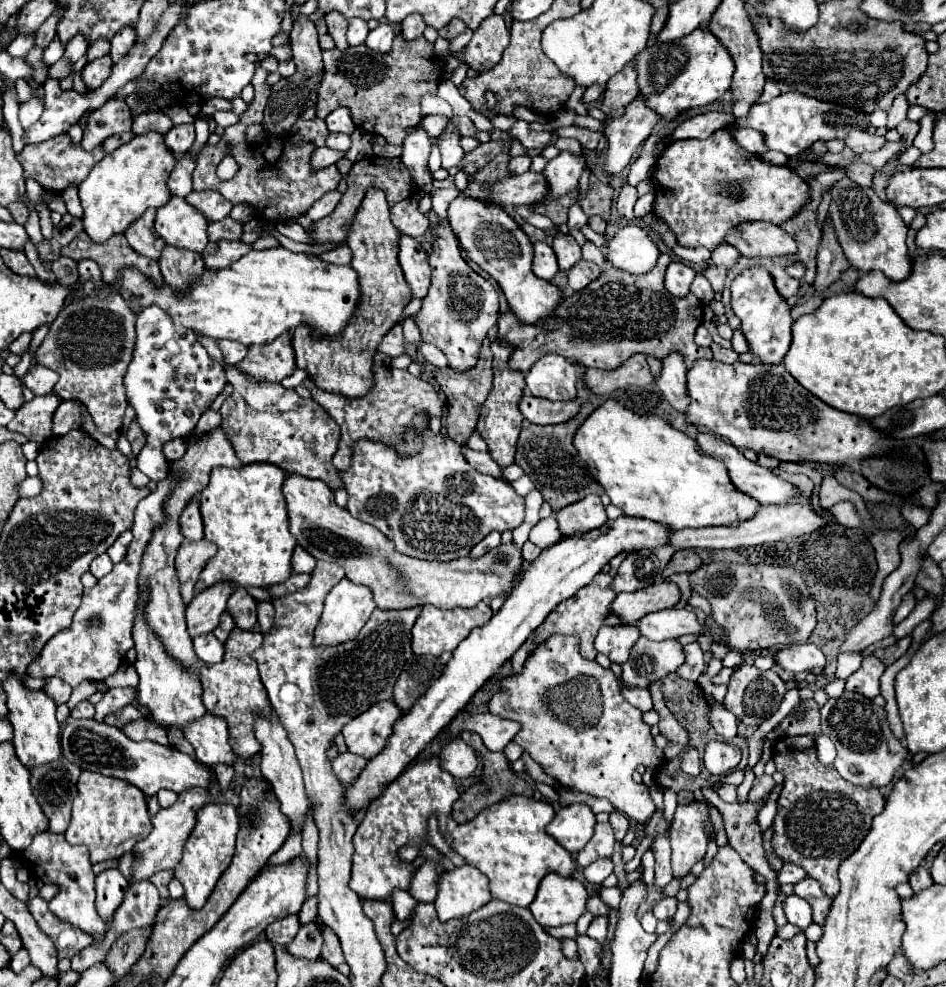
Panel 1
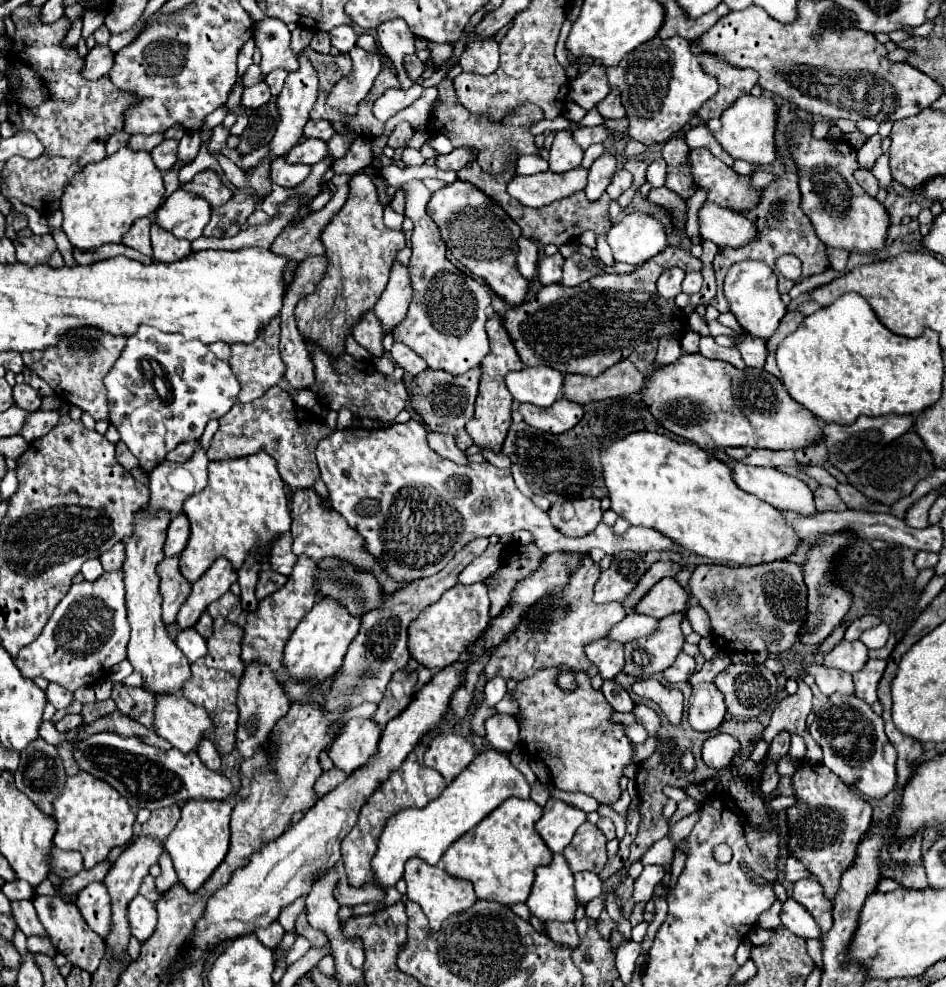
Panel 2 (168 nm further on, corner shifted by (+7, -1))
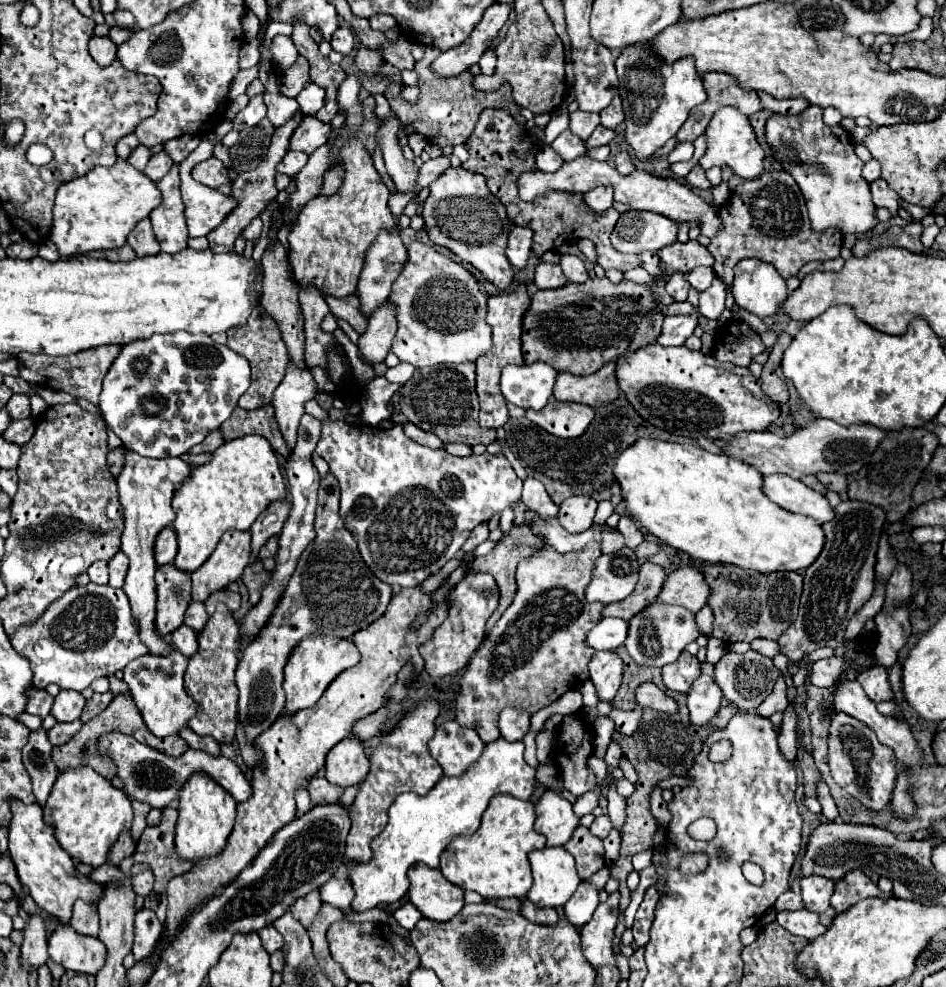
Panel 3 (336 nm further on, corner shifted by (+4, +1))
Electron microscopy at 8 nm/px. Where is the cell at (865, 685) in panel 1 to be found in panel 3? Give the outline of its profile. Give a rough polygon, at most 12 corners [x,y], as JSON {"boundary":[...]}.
{"boundary":[[869,666],[857,674],[873,702],[893,698],[885,666]]}

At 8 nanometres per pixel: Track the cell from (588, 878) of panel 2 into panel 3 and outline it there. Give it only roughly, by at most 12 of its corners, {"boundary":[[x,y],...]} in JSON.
{"boundary":[[603,868],[579,884],[565,904],[567,920],[581,928],[609,880]]}

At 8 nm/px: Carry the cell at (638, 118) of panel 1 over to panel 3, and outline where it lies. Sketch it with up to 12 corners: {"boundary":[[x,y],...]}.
{"boundary":[[599,186],[585,194],[591,210],[603,212],[613,204],[613,188]]}

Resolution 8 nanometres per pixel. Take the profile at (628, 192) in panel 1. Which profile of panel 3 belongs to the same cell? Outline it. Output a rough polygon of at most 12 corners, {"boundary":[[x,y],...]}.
{"boundary":[[625,150],[613,158],[615,170],[623,176],[635,172],[629,152]]}

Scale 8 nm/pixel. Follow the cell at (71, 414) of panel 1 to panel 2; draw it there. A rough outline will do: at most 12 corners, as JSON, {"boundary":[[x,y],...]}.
{"boundary":[[36,410],[28,414],[20,436],[26,442],[42,438],[56,426],[60,414]]}

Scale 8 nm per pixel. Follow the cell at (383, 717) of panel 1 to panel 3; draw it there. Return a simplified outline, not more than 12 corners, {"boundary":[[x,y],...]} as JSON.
{"boundary":[[355,736],[331,748],[325,778],[341,788],[369,772],[365,744]]}

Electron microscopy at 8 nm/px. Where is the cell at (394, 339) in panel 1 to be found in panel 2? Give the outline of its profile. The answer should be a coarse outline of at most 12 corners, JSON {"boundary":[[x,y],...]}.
{"boundary":[[372,310],[352,336],[372,356],[384,356],[382,328]]}

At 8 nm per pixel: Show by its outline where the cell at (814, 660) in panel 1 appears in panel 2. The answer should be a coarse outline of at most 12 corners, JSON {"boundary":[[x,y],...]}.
{"boundary":[[812,664],[820,692],[854,694],[848,672]]}

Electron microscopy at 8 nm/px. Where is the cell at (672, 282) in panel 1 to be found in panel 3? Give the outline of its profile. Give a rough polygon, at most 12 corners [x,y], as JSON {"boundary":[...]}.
{"boundary":[[673,272],[665,284],[677,302],[687,300],[689,282],[683,272]]}

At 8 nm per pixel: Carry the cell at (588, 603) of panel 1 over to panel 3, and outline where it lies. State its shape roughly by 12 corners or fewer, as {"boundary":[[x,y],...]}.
{"boundary":[[599,542],[543,546],[471,656],[457,722],[483,742],[589,680]]}

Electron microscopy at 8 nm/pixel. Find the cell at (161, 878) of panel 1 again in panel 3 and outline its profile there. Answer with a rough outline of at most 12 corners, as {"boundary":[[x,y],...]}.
{"boundary":[[153,872],[133,876],[133,890],[143,898],[155,884]]}

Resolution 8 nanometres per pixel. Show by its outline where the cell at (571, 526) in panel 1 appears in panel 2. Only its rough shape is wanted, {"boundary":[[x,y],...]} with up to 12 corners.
{"boundary":[[598,498],[556,502],[552,524],[568,538],[602,520]]}

